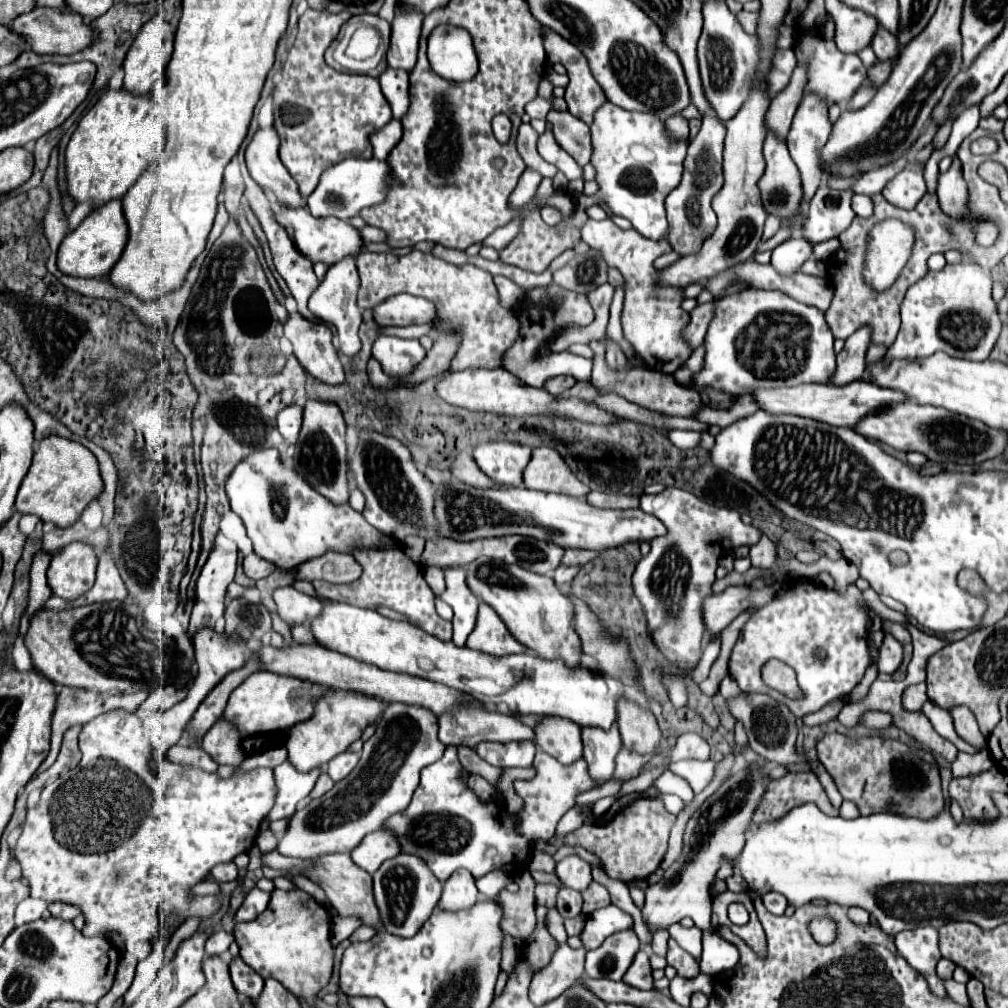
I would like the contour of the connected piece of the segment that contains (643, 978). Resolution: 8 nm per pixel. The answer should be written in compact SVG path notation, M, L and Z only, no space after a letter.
M638 950L638 954L634 956L634 962L630 964L630 968L624 974L624 982L640 988L640 990L652 990L652 968L648 962L648 952L646 950Z

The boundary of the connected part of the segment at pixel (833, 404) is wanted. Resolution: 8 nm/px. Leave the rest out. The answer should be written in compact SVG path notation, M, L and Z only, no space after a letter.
M856 380L846 386L830 386L830 384L800 384L794 388L772 388L772 390L756 390L752 394L762 410L770 414L794 414L804 418L814 418L818 422L826 422L830 426L846 426L854 428L862 418L882 412L890 406L902 404L908 400L900 390L890 390L876 386L874 382Z

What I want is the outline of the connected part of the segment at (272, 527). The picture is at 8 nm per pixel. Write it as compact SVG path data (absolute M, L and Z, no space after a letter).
M276 448L256 450L242 458L226 480L230 508L242 518L254 552L282 570L324 554L326 550L350 552L352 546L376 546L380 532L348 504L332 504L322 498L298 472L284 466Z

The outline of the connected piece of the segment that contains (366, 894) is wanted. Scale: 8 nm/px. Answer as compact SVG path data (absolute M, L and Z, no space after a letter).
M326 854L322 858L316 858L316 864L310 870L306 870L306 878L316 882L318 886L322 886L332 908L340 916L356 916L362 920L364 926L382 930L380 912L378 912L378 906L376 906L374 894L372 894L372 876L368 872L364 872L362 868L358 868L348 854Z

